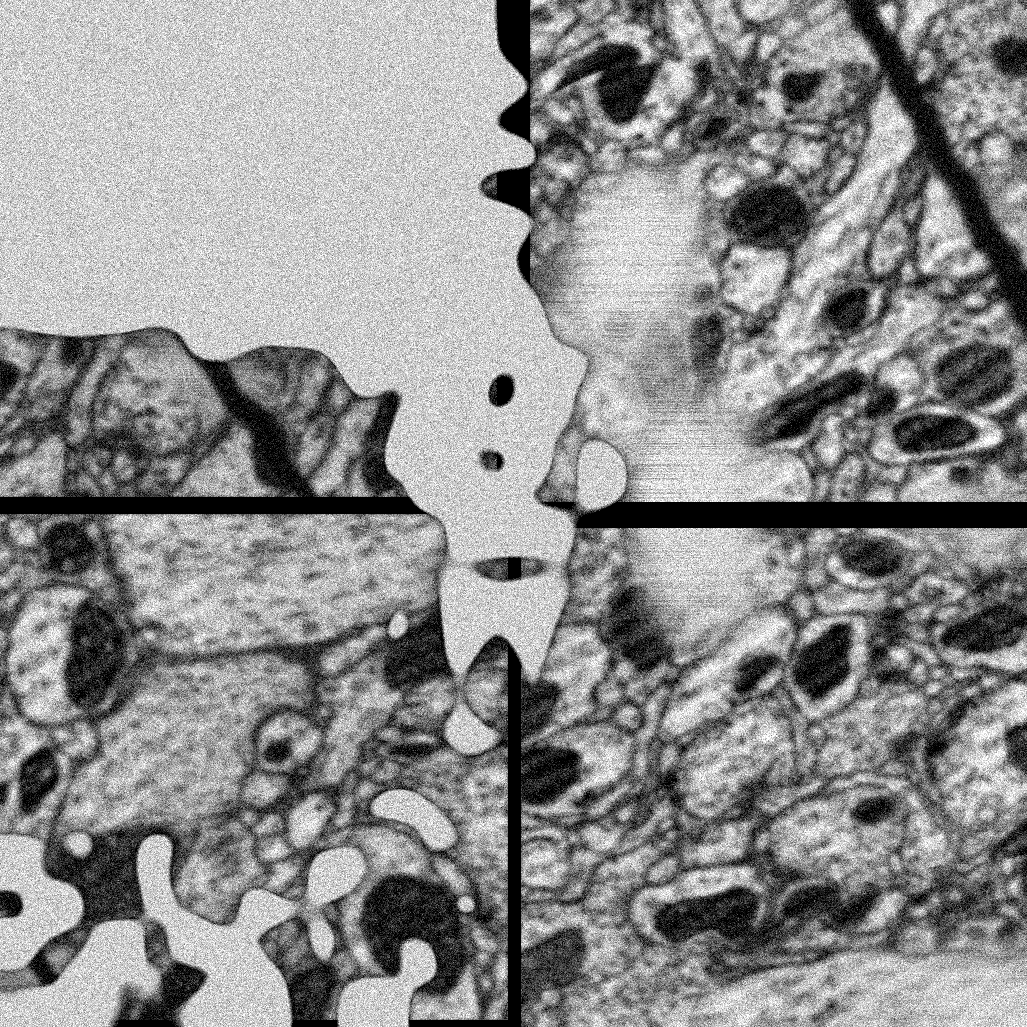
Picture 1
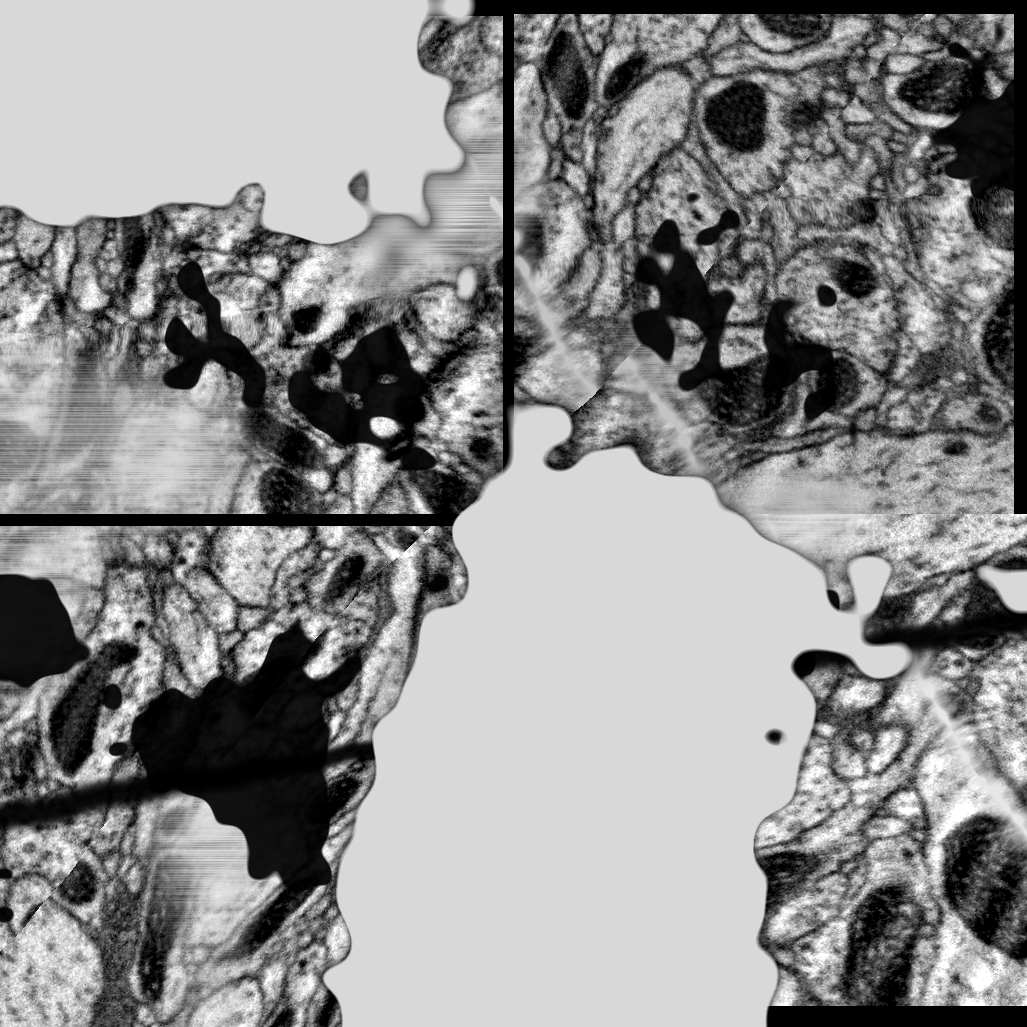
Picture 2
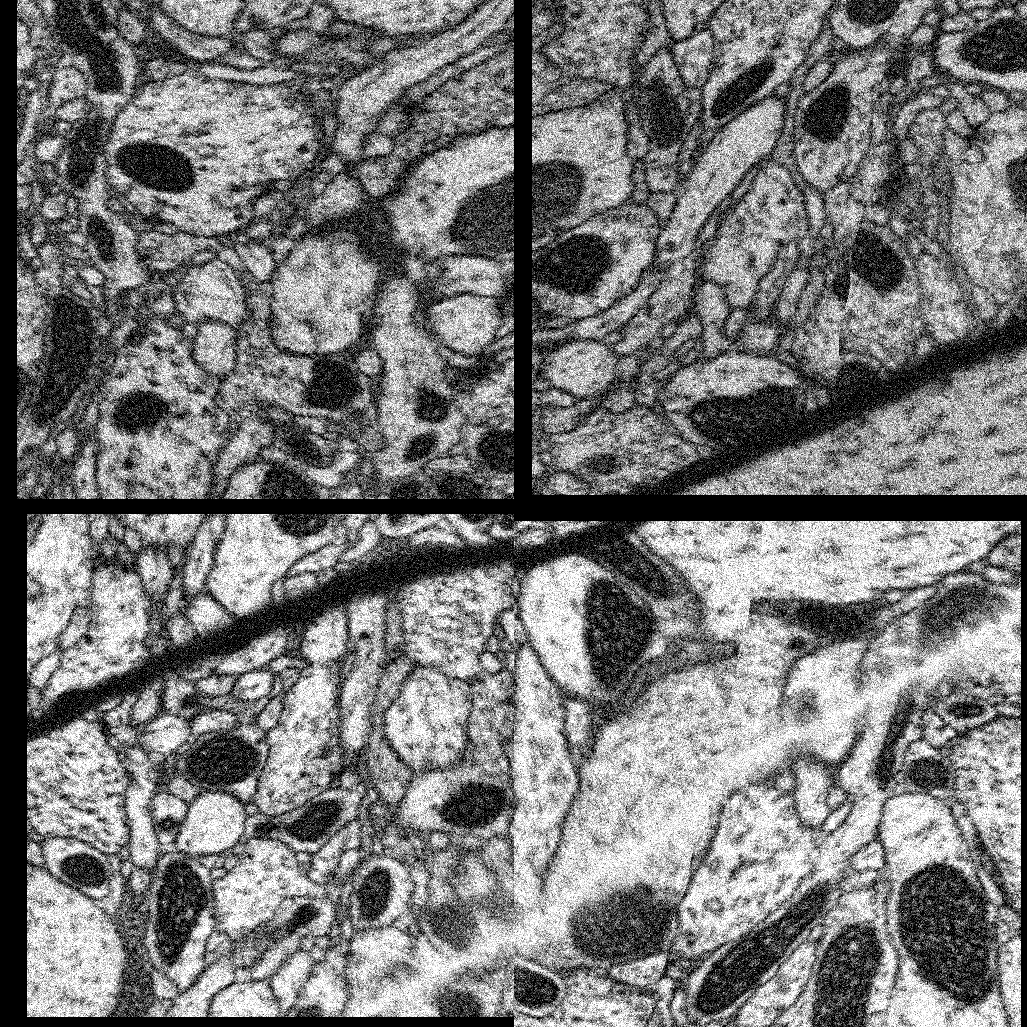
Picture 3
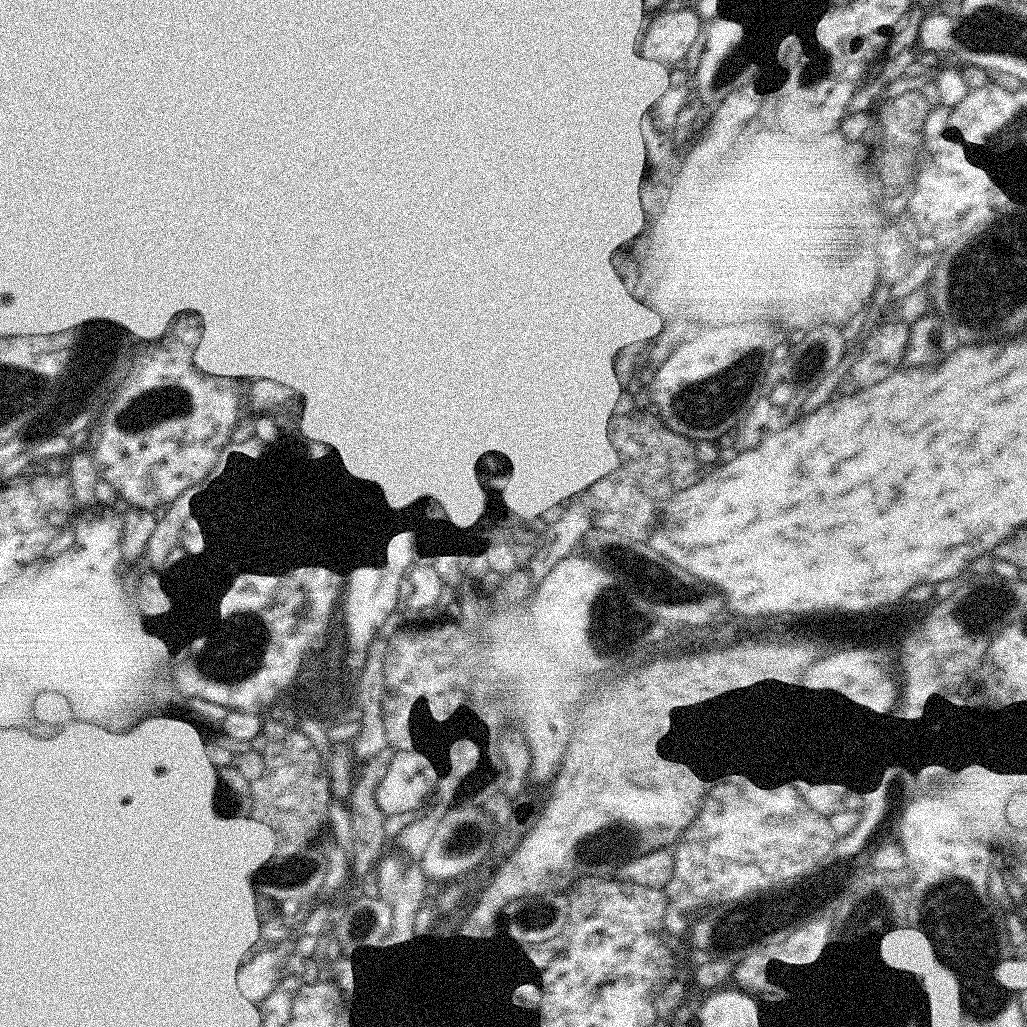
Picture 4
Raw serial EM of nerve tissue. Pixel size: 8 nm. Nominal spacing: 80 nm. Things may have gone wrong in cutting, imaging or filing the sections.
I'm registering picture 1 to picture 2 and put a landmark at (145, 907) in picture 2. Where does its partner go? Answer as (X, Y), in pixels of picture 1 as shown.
(685, 358)

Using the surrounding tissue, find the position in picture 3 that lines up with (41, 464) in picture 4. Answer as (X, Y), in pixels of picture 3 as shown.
(40, 488)

